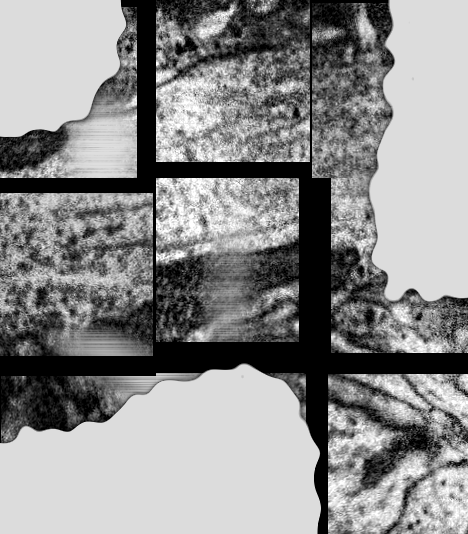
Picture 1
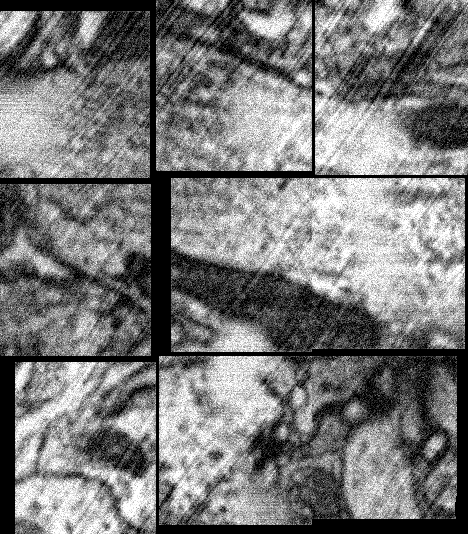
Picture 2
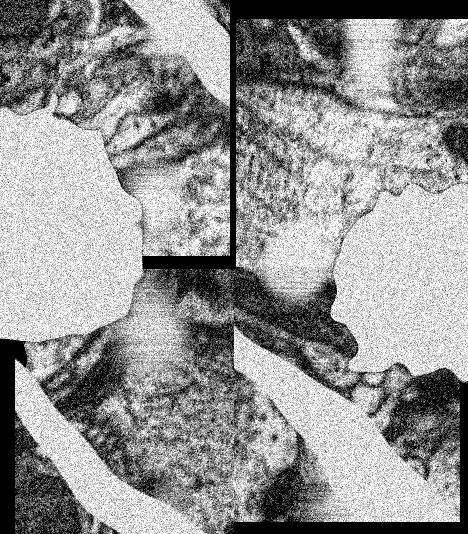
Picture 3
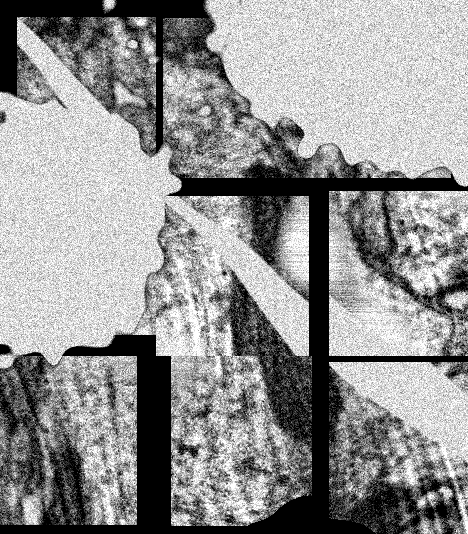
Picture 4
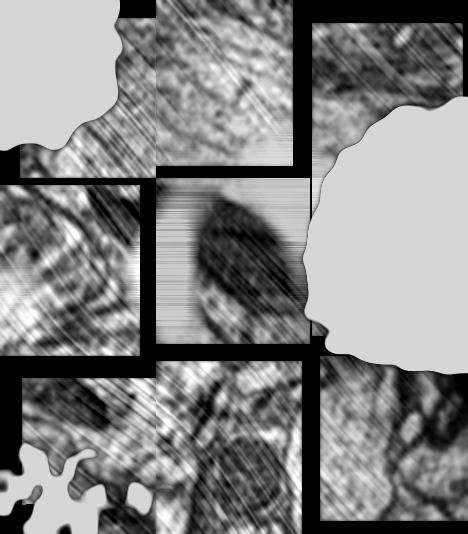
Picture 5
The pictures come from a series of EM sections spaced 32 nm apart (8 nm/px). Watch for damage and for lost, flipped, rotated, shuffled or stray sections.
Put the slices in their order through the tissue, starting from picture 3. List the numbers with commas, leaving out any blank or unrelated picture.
3, 1, 2, 5, 4

